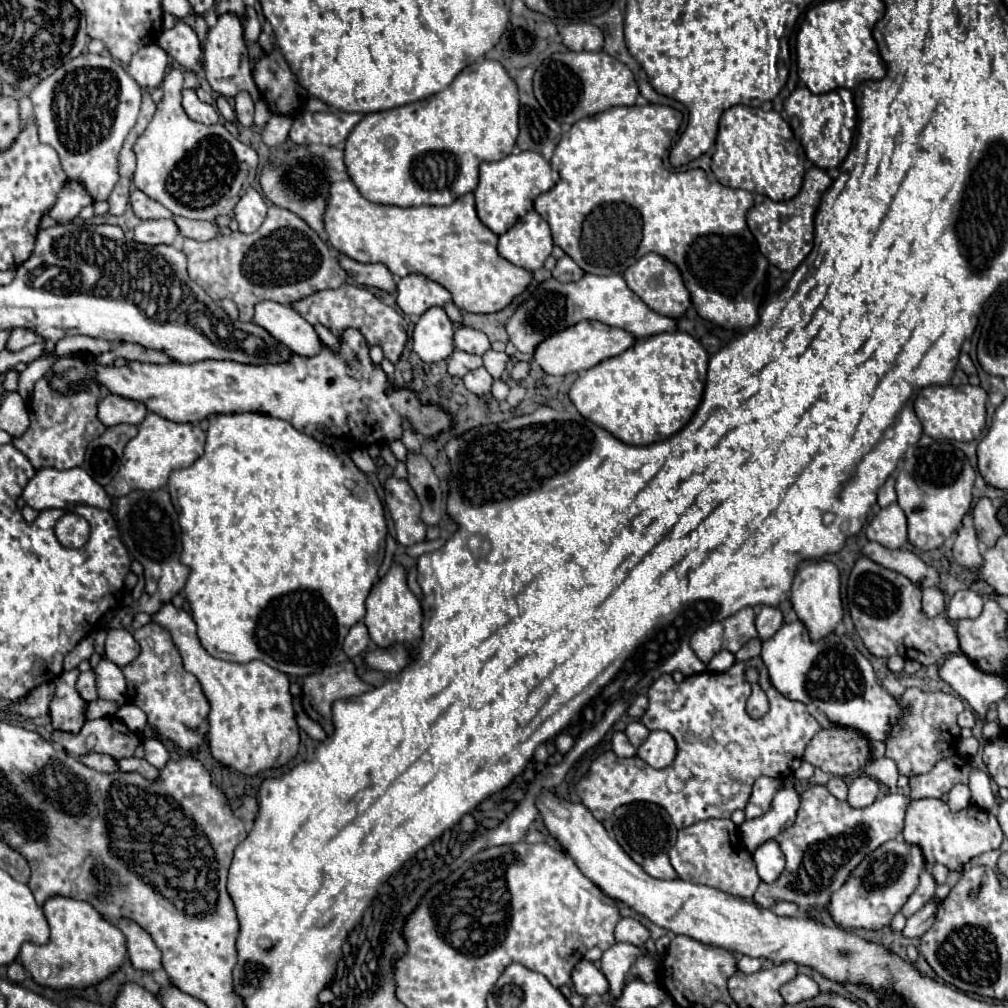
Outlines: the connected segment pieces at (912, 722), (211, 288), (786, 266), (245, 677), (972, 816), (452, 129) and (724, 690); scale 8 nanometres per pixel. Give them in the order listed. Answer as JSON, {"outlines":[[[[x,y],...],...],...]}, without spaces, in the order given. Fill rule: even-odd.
{"outlines":[[[[909,688],[901,698],[901,706],[909,706],[909,714],[893,726],[889,738],[885,740],[887,752],[885,756],[895,760],[899,774],[903,776],[917,776],[929,772],[939,760],[949,758],[955,754],[955,746],[959,740],[959,726],[957,714],[965,710],[963,700],[959,696],[943,694],[943,692],[923,692],[919,688]]],[[[271,206],[265,222],[253,234],[231,232],[209,242],[185,238],[183,252],[193,282],[197,282],[215,302],[229,298],[239,308],[239,320],[251,322],[255,304],[273,300],[293,304],[319,290],[337,288],[347,280],[347,272],[339,266],[339,258],[329,252],[329,246],[301,220],[297,214]]],[[[811,166],[805,172],[805,180],[803,180],[803,188],[801,192],[787,200],[787,202],[773,202],[773,200],[765,200],[759,206],[753,206],[747,214],[747,224],[751,234],[755,236],[761,254],[765,254],[765,258],[777,266],[779,270],[789,270],[793,272],[803,258],[811,252],[813,248],[813,220],[815,220],[815,212],[821,204],[821,196],[825,194],[825,190],[831,186],[831,178],[823,168]]],[[[165,604],[153,620],[171,632],[185,670],[199,680],[209,700],[211,712],[207,716],[209,728],[205,740],[211,756],[247,776],[287,764],[299,748],[299,728],[289,694],[289,676],[273,670],[261,660],[235,664],[209,656],[195,634],[193,618],[187,612],[177,610],[173,604]]],[[[923,798],[909,804],[903,838],[907,844],[915,844],[921,848],[927,866],[943,864],[947,866],[947,870],[961,870],[971,858],[989,850],[997,850],[1003,842],[1003,832],[997,818],[975,804],[953,814],[947,802],[939,798]]],[[[479,60],[455,76],[439,94],[411,102],[401,108],[365,114],[353,128],[345,146],[345,166],[363,198],[373,204],[391,206],[447,206],[457,196],[477,188],[479,164],[501,160],[511,154],[519,128],[519,92],[517,84],[497,60]]],[[[761,658],[735,662],[721,674],[693,674],[681,684],[677,684],[671,674],[663,674],[653,682],[647,696],[649,708],[643,716],[655,716],[655,722],[663,722],[663,730],[671,730],[677,742],[675,762],[691,772],[685,786],[699,790],[701,800],[719,808],[721,818],[731,818],[733,810],[745,808],[751,786],[759,776],[793,776],[801,766],[807,744],[821,730],[805,704],[789,702],[789,698],[773,690]],[[747,668],[759,672],[761,688],[771,704],[769,712],[759,720],[749,718],[745,712],[745,702],[751,694],[751,684],[743,678]]]]}

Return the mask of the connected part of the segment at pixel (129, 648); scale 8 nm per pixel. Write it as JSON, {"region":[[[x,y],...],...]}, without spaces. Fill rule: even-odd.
{"region":[[[125,628],[109,630],[105,640],[105,658],[115,662],[119,668],[127,666],[139,656],[139,644],[135,642],[133,634]]]}

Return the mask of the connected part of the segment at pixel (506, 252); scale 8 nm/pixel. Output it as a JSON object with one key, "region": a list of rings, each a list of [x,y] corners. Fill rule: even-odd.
{"region":[[[529,210],[517,224],[499,236],[497,252],[501,258],[529,272],[543,268],[545,258],[551,254],[553,240],[549,224],[535,212]]]}

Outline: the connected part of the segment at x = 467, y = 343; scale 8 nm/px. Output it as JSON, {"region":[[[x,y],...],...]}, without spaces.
{"region":[[[459,326],[455,330],[455,346],[461,352],[479,354],[479,356],[483,356],[491,348],[489,338],[483,332],[479,332],[475,328],[469,328],[469,326]]]}

